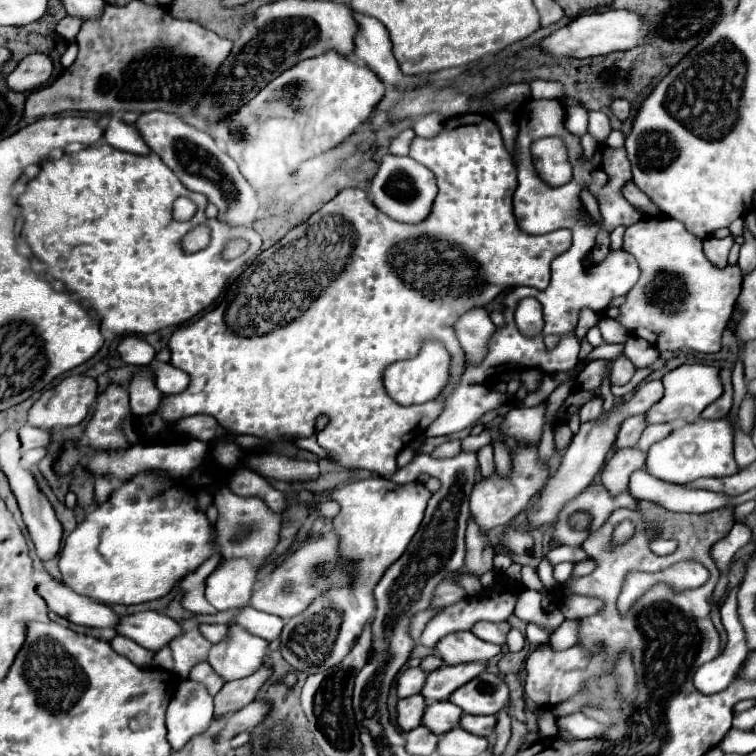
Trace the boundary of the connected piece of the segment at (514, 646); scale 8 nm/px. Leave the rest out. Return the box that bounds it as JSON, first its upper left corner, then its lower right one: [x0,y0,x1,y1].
[507,629,525,651]

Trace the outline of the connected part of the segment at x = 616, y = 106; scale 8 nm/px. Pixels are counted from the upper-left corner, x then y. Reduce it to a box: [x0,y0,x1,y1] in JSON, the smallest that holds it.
[613,99,631,121]

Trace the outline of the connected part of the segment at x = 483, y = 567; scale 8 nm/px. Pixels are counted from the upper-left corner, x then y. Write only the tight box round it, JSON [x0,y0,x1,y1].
[465,519,493,577]

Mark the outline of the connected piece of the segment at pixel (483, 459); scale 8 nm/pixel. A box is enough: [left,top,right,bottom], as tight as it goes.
[477,445,495,477]

